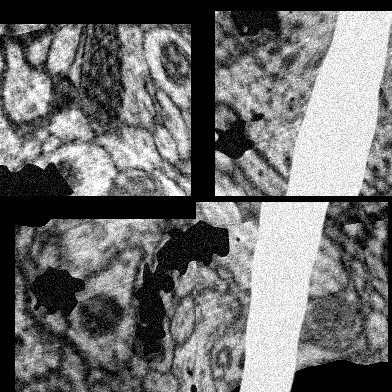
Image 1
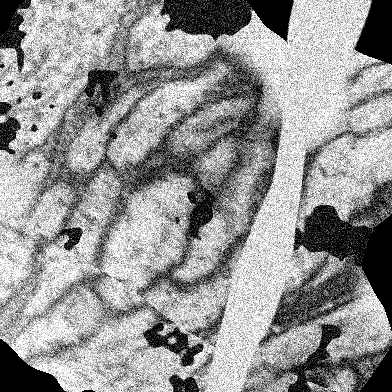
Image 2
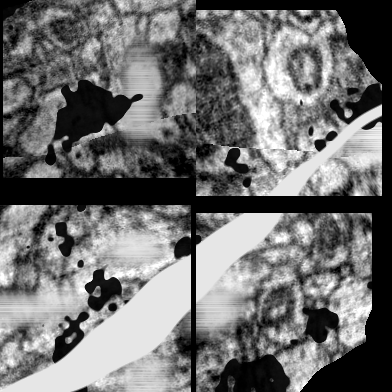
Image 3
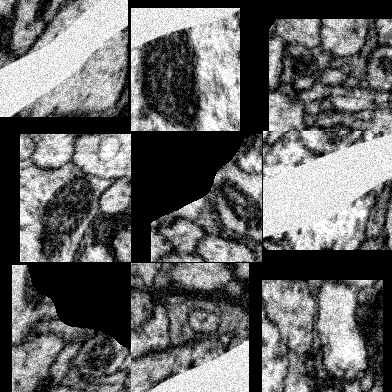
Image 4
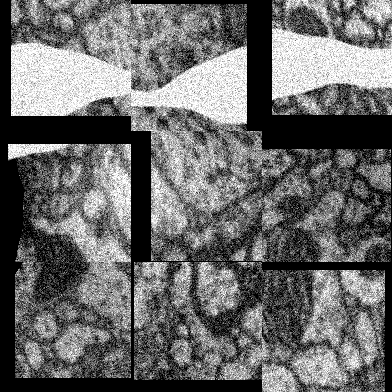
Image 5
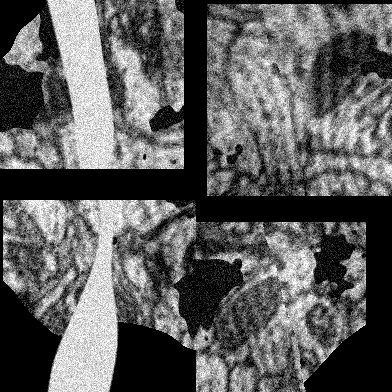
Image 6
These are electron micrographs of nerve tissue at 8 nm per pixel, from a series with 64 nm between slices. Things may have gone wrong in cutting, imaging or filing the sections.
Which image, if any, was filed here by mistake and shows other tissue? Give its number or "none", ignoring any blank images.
2

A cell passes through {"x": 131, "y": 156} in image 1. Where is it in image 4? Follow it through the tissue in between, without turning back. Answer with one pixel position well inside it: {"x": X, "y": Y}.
{"x": 51, "y": 152}

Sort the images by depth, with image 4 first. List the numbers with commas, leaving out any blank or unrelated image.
4, 6, 3, 5, 1

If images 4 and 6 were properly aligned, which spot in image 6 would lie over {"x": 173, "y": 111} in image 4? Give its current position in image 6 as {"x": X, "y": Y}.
{"x": 354, "y": 38}

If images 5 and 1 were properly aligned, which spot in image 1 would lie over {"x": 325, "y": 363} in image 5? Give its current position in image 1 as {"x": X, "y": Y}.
{"x": 146, "y": 152}

